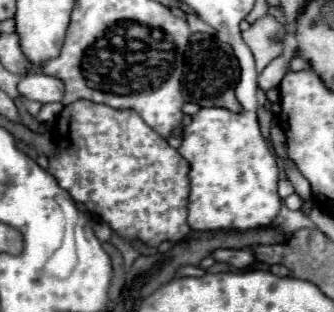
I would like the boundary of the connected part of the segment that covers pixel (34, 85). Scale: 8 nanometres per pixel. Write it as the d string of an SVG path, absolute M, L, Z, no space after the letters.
M31 72L29 76L25 76L19 84L19 92L25 94L31 100L37 102L61 102L63 100L63 82L57 80L55 76L45 76L45 74L37 74Z

